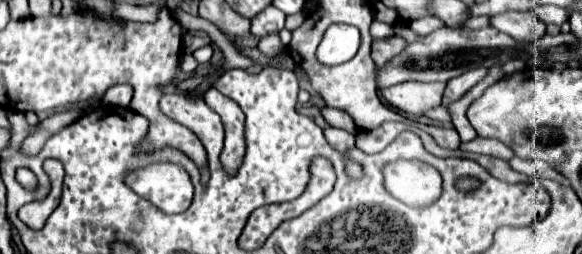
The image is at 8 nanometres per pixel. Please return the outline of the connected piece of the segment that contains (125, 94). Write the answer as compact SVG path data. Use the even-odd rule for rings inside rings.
M121 84L121 86L113 86L105 92L103 96L103 102L105 104L113 104L113 106L121 106L121 108L127 108L129 102L131 102L131 96L133 96L133 88L129 88L129 84Z

